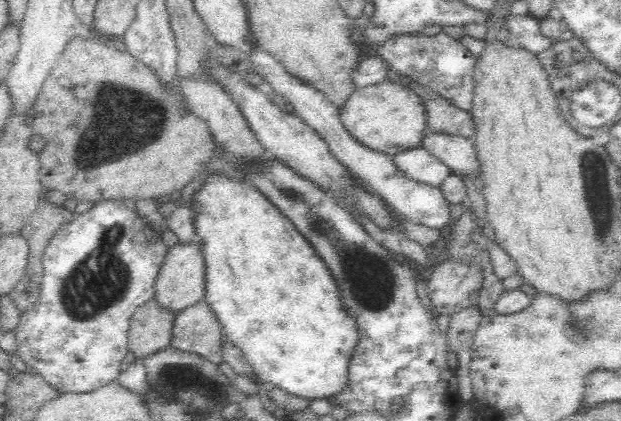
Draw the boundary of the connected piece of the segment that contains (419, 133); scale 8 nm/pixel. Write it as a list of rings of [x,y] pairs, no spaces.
[[[387,79],[357,87],[355,93],[347,99],[340,116],[355,139],[371,146],[375,151],[392,156],[407,149],[421,147],[423,139],[428,135],[427,108],[423,104],[423,96],[399,80]]]

